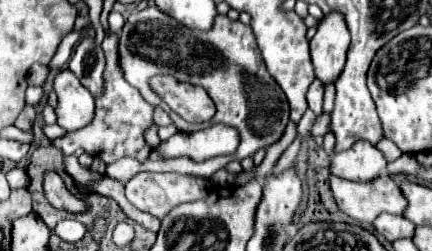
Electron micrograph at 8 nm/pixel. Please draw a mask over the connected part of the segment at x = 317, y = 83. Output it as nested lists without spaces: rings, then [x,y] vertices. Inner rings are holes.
[[[314,79],[314,83],[308,89],[308,107],[316,115],[322,115],[322,97],[324,97],[324,83],[320,79]]]

